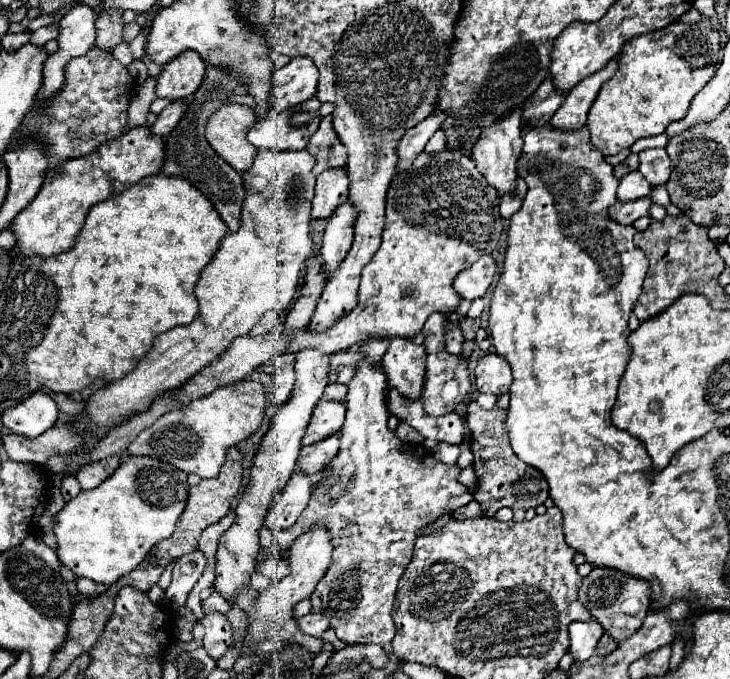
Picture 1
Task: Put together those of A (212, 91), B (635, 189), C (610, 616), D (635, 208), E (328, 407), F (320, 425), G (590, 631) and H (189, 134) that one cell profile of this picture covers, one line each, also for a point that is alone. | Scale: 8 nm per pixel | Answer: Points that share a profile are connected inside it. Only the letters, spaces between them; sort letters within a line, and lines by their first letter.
A H
B
C
D
E F
G

